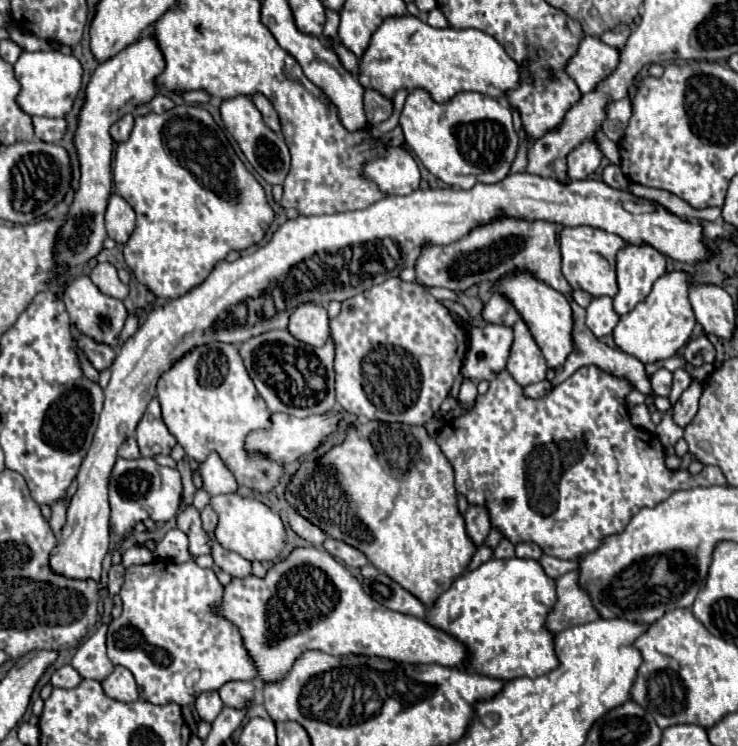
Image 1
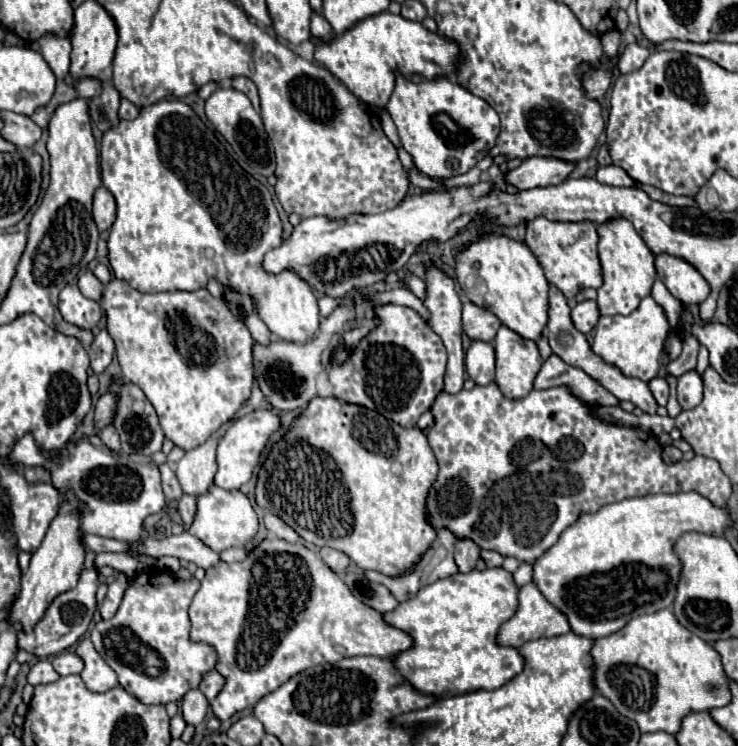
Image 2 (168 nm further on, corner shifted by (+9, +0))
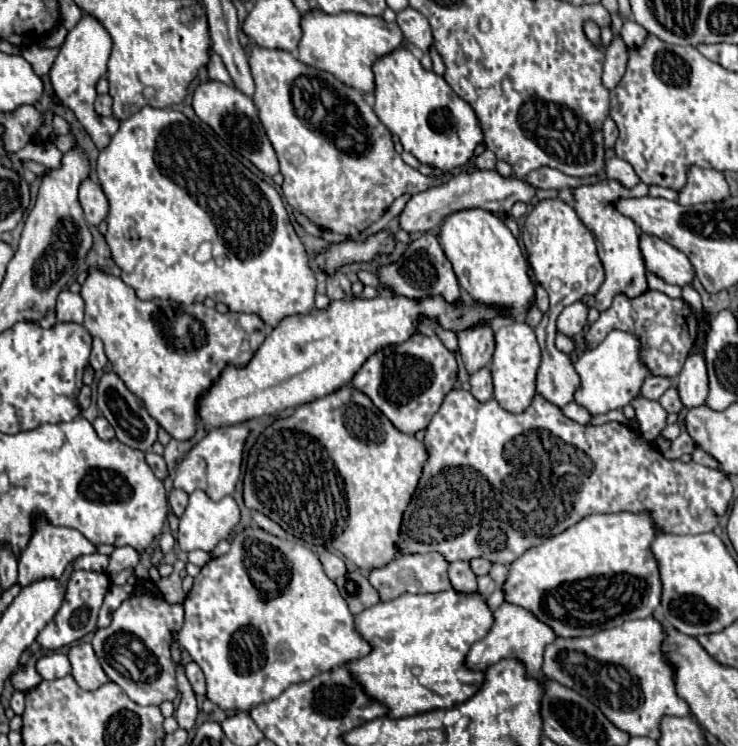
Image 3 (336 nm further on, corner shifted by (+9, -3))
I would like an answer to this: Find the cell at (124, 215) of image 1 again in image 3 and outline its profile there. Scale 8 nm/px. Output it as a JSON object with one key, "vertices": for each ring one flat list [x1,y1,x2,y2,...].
{"vertices":[[85,179,81,183,79,203,83,207,83,213,85,213,85,219,89,225,99,225,101,219,107,217,107,211,109,211,107,197,105,197,103,189,97,183,93,183,91,179]]}

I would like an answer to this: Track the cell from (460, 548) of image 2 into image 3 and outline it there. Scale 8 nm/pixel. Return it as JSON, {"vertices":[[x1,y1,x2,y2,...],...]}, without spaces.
{"vertices":[[455,561,449,565,449,581,457,593,473,595,477,591,477,577,465,561]]}

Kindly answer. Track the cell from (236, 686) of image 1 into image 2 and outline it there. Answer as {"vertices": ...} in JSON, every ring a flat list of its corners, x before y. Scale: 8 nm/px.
{"vertices":[[211,670,211,672,203,678,199,690,203,690,203,694,207,696,207,700,215,700,215,696,221,692,223,686,225,686,225,678,223,678,217,670]]}

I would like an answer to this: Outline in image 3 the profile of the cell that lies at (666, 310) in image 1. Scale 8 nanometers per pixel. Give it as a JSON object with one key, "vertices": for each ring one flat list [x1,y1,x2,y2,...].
{"vertices":[[611,331,595,349,585,351,575,363,575,371,581,379,581,387,577,387,573,399,591,415,607,413,611,409,623,409,625,405,629,405,631,399,637,397,643,379,647,377,647,369,639,361,639,341,635,335,625,331]]}

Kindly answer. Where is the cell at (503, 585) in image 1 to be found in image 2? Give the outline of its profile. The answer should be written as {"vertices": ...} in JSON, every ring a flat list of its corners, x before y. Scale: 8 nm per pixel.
{"vertices":[[485,568,485,570,473,570,473,572,457,572,455,576,449,576,445,580,437,580,425,588,419,590,419,594,413,600,401,602,393,612,385,614,385,620,411,634,413,648,397,654,393,658,399,672,405,676,407,682,411,682,417,690,433,694,437,698,447,698,455,694,465,694,473,690,495,690,501,684,509,682,521,668,525,668,525,660,521,660,521,652,513,646,501,646,497,644,497,632,505,620,517,612,517,596,519,586,513,580,513,574,503,568]]}

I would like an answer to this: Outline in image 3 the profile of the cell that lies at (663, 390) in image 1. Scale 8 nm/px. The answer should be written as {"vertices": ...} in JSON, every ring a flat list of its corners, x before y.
{"vertices":[[669,387,669,389,661,395,659,403,663,405,663,409,665,409,667,413,679,413,679,411,683,409,683,403,681,403,679,393,677,393,677,389,675,389,675,387]]}

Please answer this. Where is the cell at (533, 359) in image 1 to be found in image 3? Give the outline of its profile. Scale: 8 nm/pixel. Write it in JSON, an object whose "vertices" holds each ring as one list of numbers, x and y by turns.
{"vertices":[[509,321,495,331,495,353,489,365,493,375,493,397,511,413,521,413,535,397,535,375,541,365,541,349,533,329,523,321]]}

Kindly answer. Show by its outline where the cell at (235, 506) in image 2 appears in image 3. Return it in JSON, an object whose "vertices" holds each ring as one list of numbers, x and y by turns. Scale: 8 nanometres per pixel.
{"vertices":[[193,491,189,495,189,503,185,507,185,513,179,519,177,545,185,553,195,551,195,549,213,551,213,547,221,539,229,539,233,535,233,529,237,527,237,523,239,523,239,507,233,501,233,497,223,497,221,501,211,501,203,491]]}

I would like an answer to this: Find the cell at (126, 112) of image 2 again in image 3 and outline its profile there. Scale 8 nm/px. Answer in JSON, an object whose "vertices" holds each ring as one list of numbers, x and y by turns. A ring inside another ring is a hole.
{"vertices":[[83,13,81,21,67,33,67,37,65,37,63,45,59,47,59,53,53,61,53,67,49,71,55,95,63,101,63,105,67,105,77,115,77,119,81,121,85,131,91,135,91,139,99,151,109,145,111,135,115,135,117,127,119,127,119,121,115,121,113,117,97,115,93,109,93,103,97,99,96,84,107,72,109,53,111,53,109,33,95,17],[93,71,97,71,97,73,93,75]]}

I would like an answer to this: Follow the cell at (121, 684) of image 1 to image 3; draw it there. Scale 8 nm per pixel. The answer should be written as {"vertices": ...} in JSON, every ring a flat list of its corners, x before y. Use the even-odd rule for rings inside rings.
{"vertices":[[79,643,79,645,73,645,67,653,69,661,71,661,71,675,75,677,77,685,81,689,87,689,87,691,93,691,93,689,99,689,103,683,107,683,107,675,103,673,95,653,93,653,93,647,91,643],[77,649,83,649,79,655,77,655]]}

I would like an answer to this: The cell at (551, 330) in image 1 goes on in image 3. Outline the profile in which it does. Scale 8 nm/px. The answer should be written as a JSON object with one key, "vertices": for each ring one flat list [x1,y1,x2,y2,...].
{"vertices":[[479,207,455,211,443,219,439,241,453,265,459,285,471,299,477,303,509,307,511,315,529,309,535,299,535,287,527,275,527,263,521,255,521,247,501,217]]}

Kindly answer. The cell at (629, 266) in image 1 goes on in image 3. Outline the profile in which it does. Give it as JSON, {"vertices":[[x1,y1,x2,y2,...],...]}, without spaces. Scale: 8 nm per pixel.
{"vertices":[[601,179,593,185,579,185,573,189,573,209,577,211,579,219,583,225,593,233,595,243,597,243,597,253,603,261,605,267,605,283,601,285,599,293,595,295,597,303,595,307,599,311,605,311,613,297,617,293,625,293,629,297,637,297,643,291,647,291,647,279,645,279,645,261,639,251,639,227,635,225,633,219,621,215,615,207,619,199,629,199,629,197,645,197,649,193,649,187,645,183,639,183,635,187,625,187,615,179]]}

